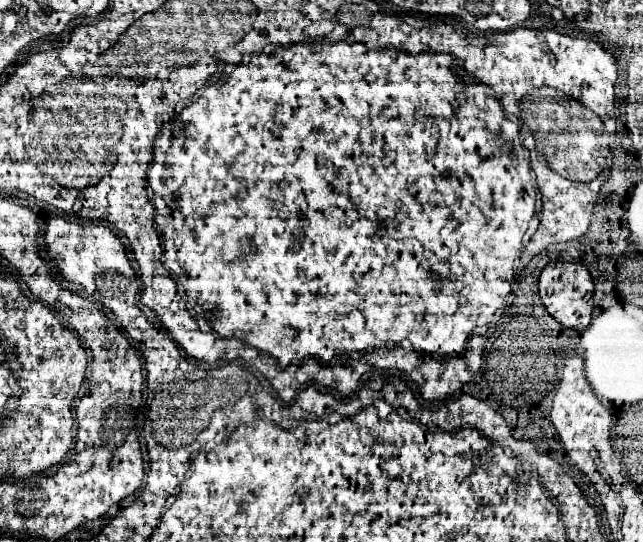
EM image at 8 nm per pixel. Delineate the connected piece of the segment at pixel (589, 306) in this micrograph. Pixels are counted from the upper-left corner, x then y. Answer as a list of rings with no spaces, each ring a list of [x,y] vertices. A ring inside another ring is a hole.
[[[549,262],[539,276],[539,294],[547,312],[565,328],[585,328],[593,310],[593,278],[583,264]]]

